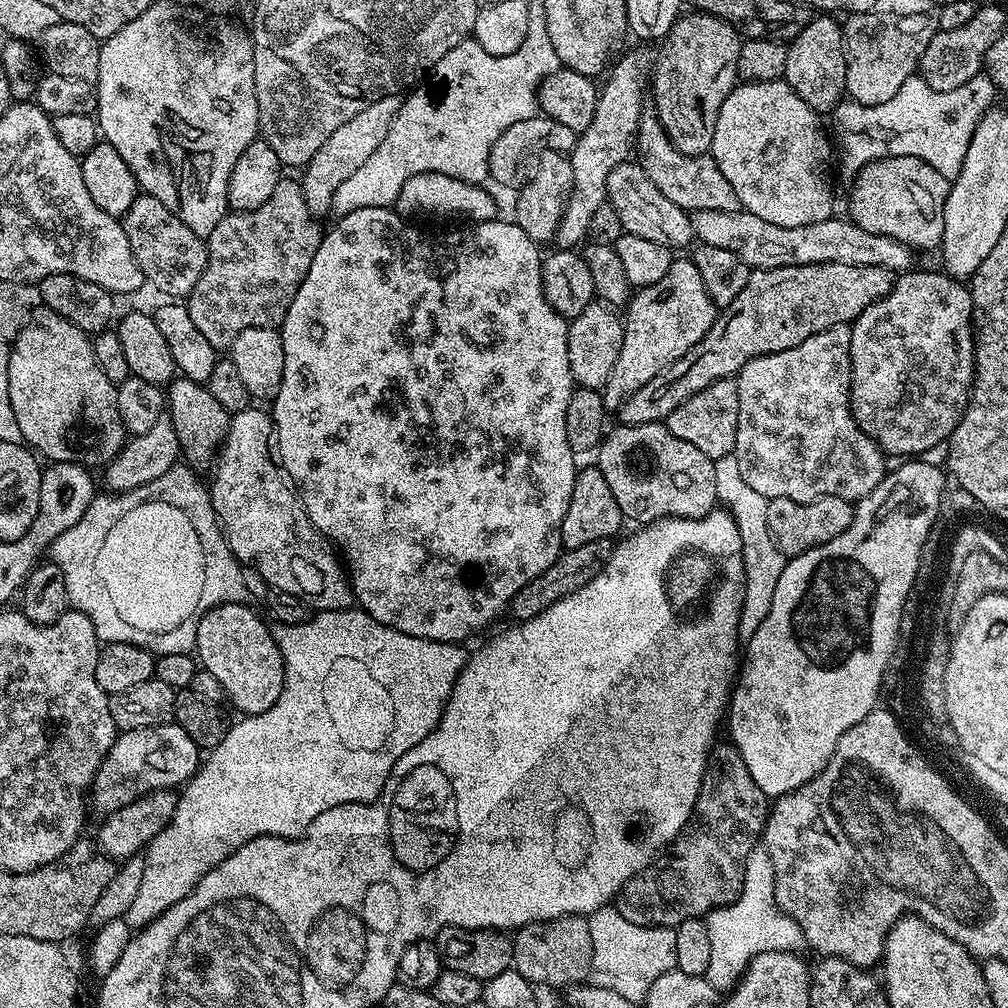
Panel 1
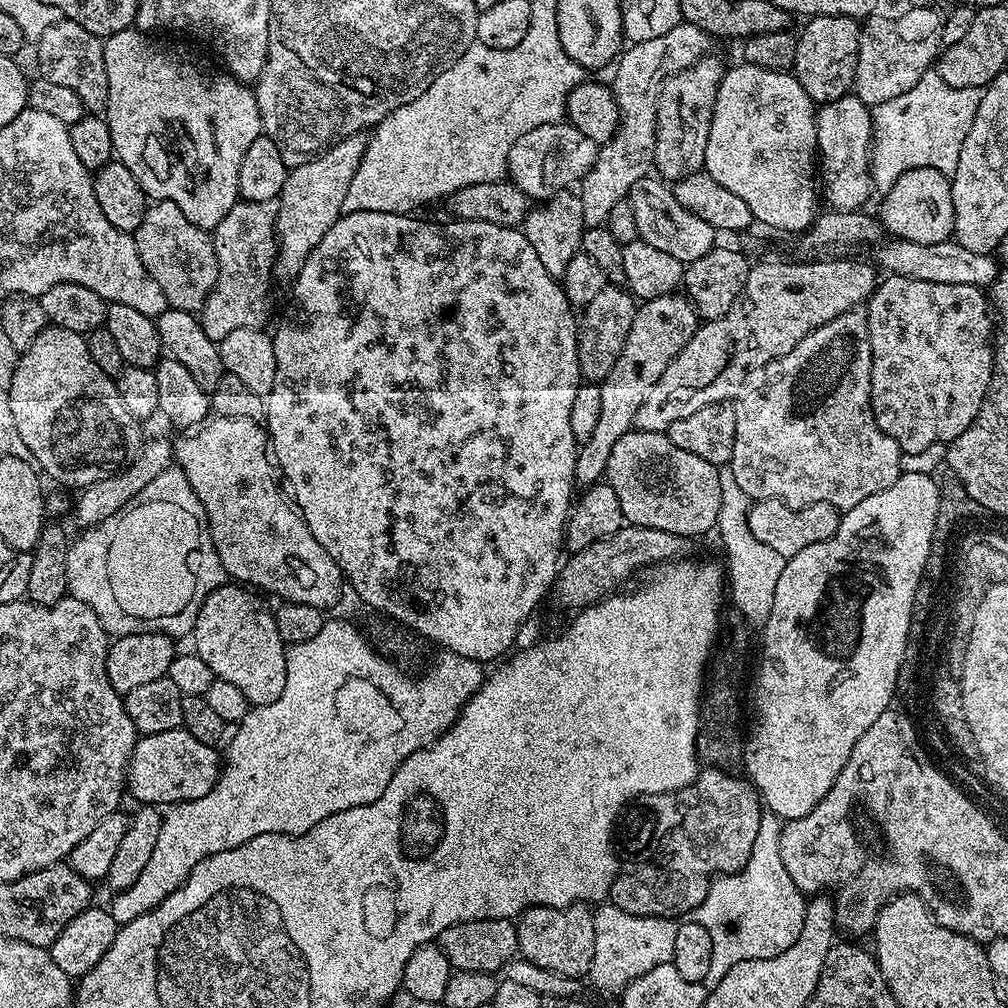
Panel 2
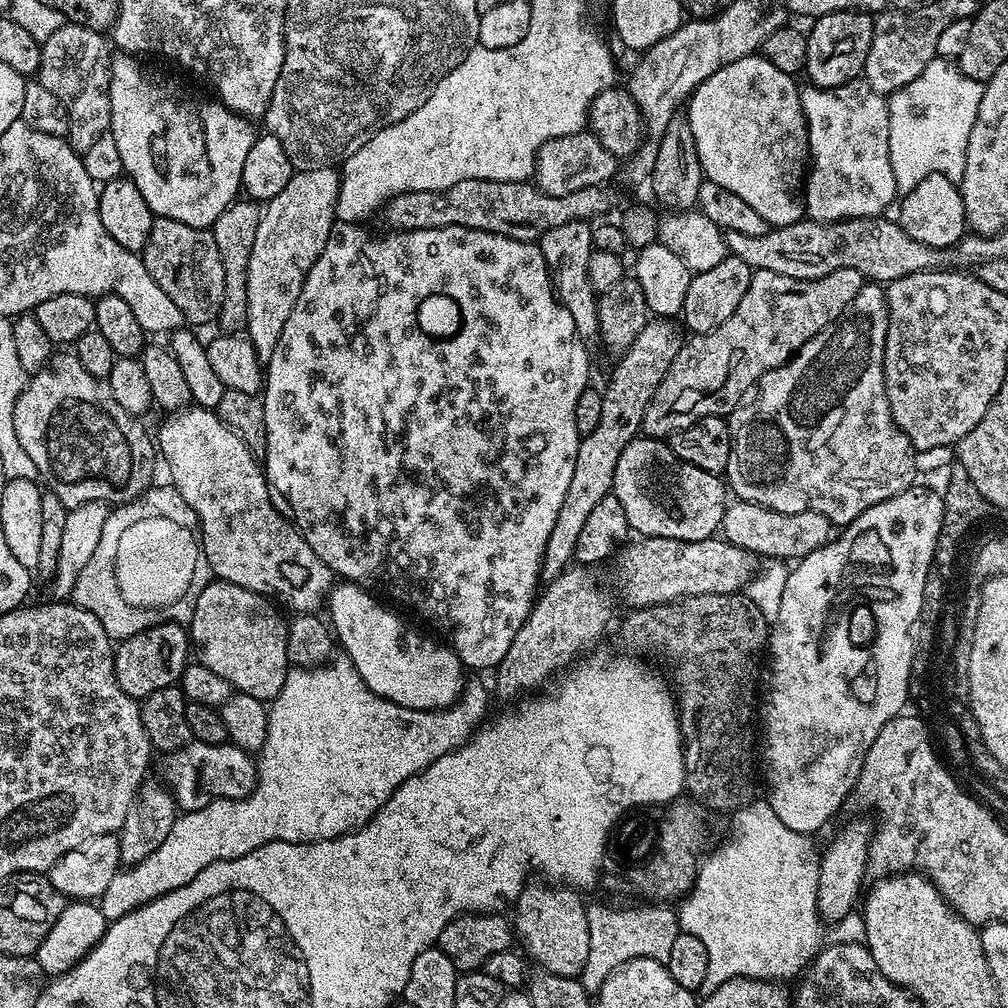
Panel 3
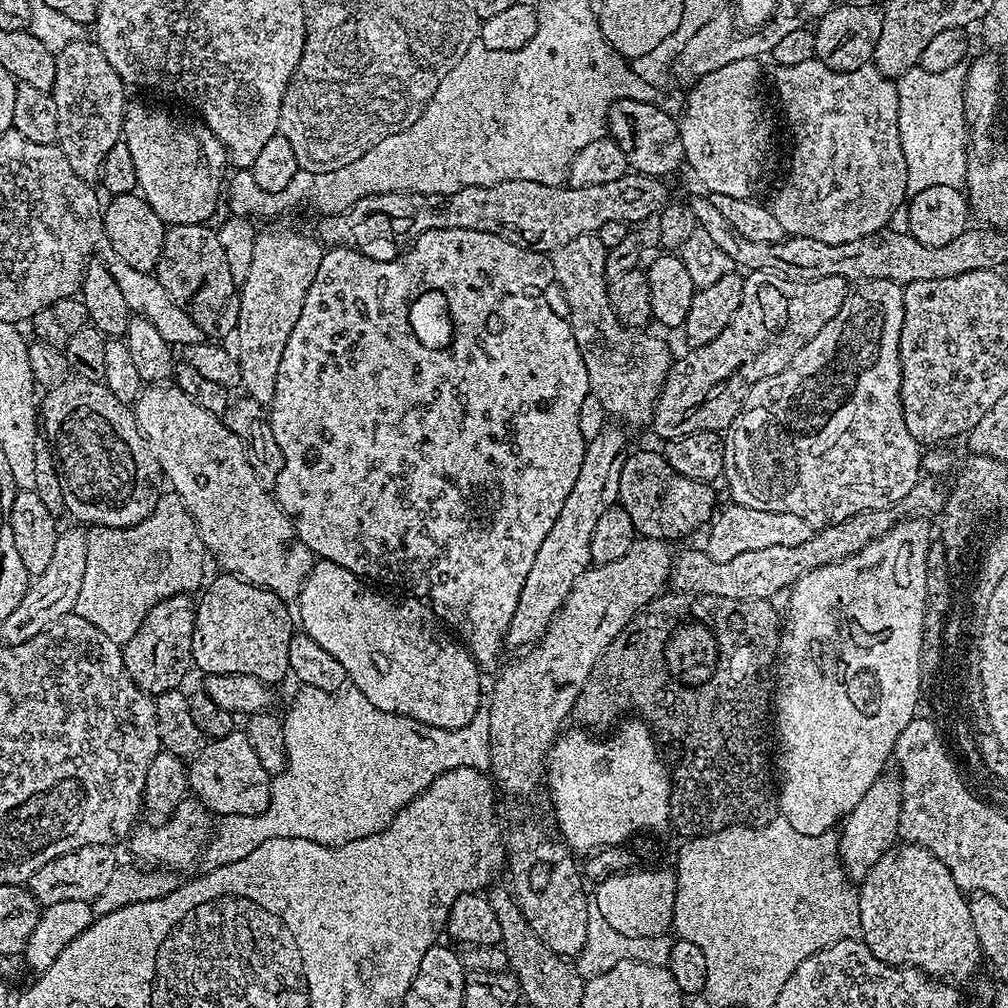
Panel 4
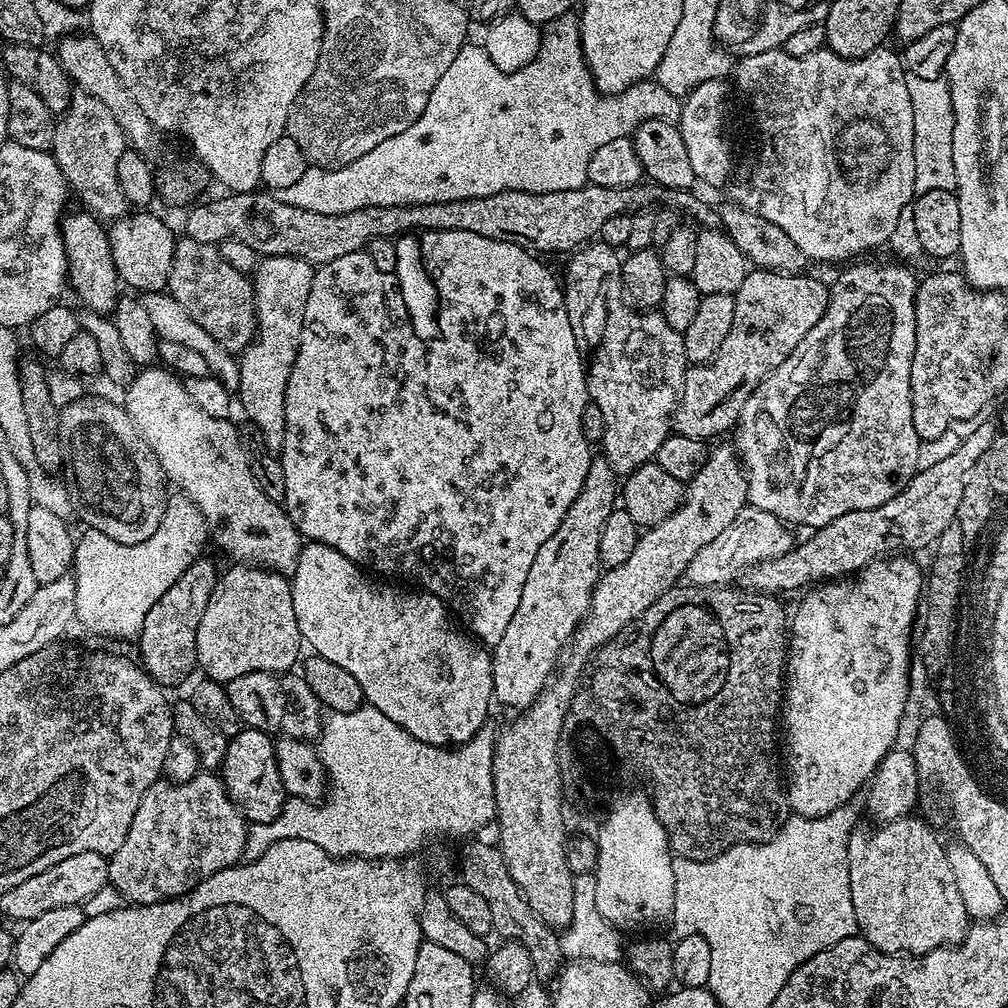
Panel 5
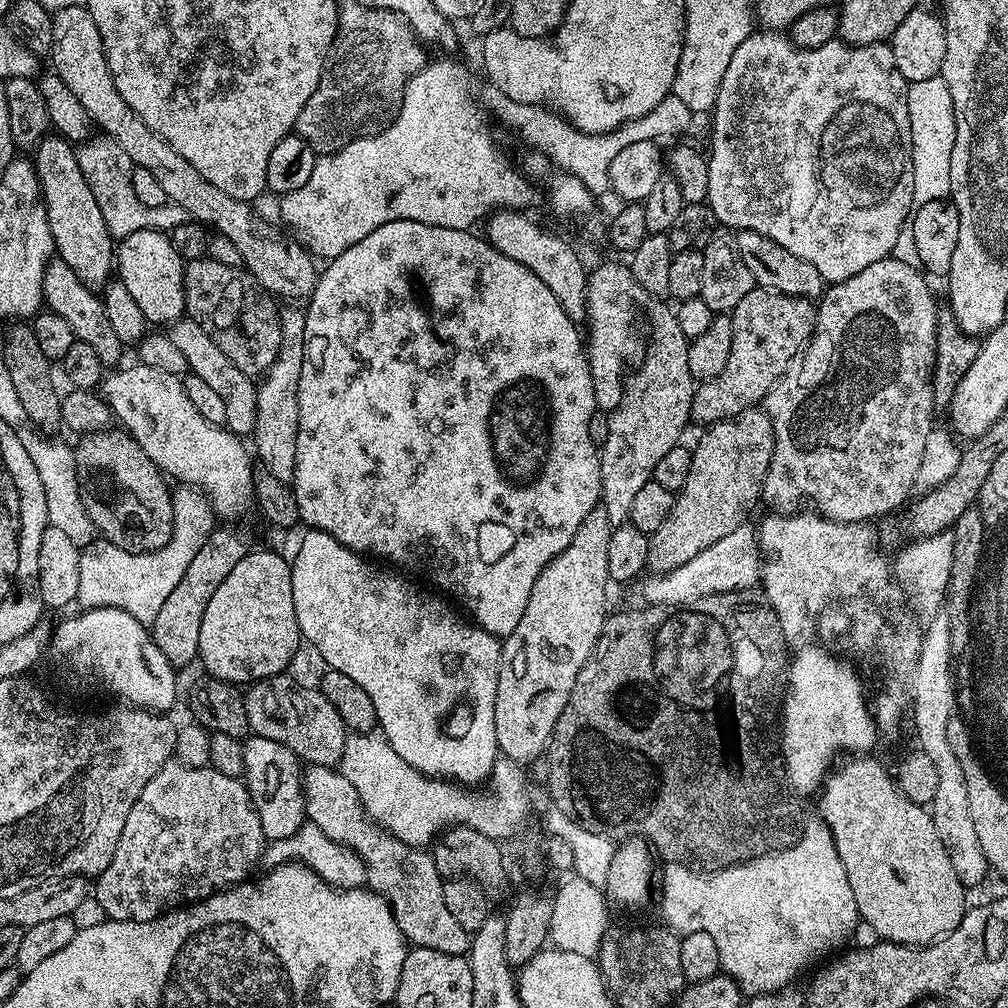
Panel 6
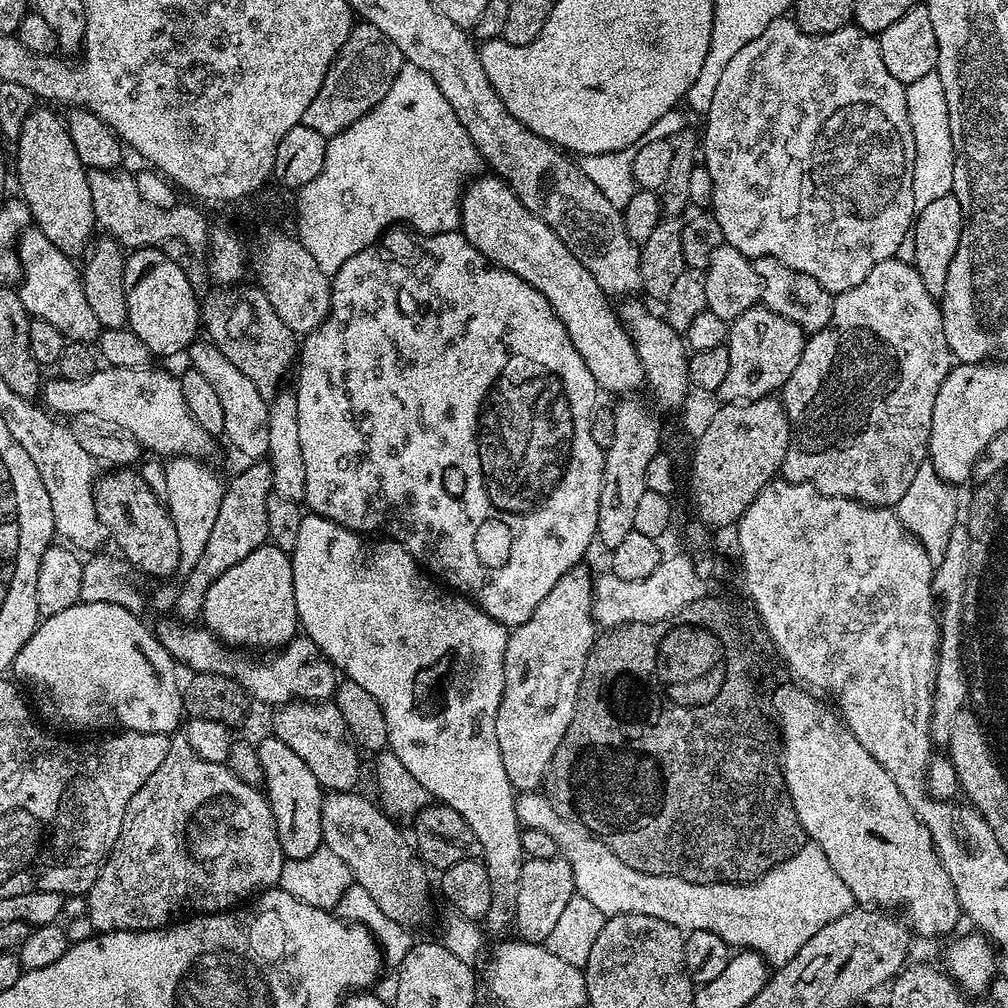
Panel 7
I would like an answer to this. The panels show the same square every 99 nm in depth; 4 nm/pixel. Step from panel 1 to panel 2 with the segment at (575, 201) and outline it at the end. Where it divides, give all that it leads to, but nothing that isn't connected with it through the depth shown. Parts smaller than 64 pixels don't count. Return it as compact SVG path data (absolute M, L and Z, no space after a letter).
M681 23L662 34L662 38L650 38L646 42L629 43L615 61L616 73L610 79L610 87L618 102L620 124L612 139L599 145L594 166L584 175L582 199L584 202L584 227L599 228L607 221L618 202L629 195L639 179L647 177L654 168L656 153L656 111L660 97L660 85L668 77L686 70L709 51L710 37L698 26Z

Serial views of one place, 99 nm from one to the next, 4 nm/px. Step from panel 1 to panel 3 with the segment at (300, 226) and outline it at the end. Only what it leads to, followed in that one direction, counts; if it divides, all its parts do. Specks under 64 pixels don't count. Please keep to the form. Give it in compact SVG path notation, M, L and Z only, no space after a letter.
M248 198L237 199L212 225L214 242L218 242L218 254L222 254L222 270L224 271L224 297L218 317L219 331L224 334L236 334L248 322L248 259L252 256L254 236L258 230L258 222L262 208L259 203Z

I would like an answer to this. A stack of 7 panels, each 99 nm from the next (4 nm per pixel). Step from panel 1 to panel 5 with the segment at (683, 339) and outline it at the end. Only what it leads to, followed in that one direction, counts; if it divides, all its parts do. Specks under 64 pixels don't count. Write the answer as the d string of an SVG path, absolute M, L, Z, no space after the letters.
M593 459L578 498L566 510L566 518L534 557L534 566L526 574L526 586L522 586L518 610L514 610L502 642L491 649L492 695L497 705L505 704L515 710L529 708L557 671L560 651L569 647L577 626L592 605L592 591L602 571L602 526L606 526L606 518L610 518L617 504L618 473L607 460Z

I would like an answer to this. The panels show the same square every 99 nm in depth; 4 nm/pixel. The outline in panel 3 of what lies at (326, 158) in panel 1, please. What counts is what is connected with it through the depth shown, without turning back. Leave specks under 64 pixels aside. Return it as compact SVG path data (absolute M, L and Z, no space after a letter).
M335 167L293 171L282 194L263 205L258 230L254 236L252 256L248 259L248 322L246 335L261 357L272 355L278 337L302 286L310 266L322 254L337 223L336 203L340 197L341 173Z

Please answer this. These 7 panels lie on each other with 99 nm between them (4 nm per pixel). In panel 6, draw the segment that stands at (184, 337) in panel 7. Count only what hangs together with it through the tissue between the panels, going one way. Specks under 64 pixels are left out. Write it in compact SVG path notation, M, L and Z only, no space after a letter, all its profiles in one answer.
M159 227L146 230L134 230L134 234L123 237L114 248L114 272L126 286L130 298L142 309L142 314L148 319L149 325L167 326L185 315L184 307L184 266L178 250L172 244L171 235L167 231L160 232Z

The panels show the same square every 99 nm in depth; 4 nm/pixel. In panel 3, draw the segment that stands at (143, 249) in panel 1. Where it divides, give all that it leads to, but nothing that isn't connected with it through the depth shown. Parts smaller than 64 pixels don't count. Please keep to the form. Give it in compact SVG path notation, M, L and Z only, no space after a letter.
M157 216L144 243L142 259L146 270L150 270L150 278L154 278L170 302L182 310L189 325L208 324L211 320L213 323L219 317L224 297L224 271L222 254L218 254L218 242L214 242L212 231Z

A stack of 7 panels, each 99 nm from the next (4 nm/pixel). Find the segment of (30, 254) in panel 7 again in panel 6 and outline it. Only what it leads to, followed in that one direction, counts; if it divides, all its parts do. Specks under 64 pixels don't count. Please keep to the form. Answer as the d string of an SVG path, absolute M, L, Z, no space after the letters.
M58 258L48 261L42 278L42 290L44 304L54 314L66 318L66 323L70 326L70 330L74 330L76 339L89 344L98 353L98 358L105 366L116 366L121 363L120 355L126 352L126 348L121 344L118 334L114 334L110 318L106 318L103 299L86 286L82 286L82 282L78 282L78 274L74 274L74 270L66 266L66 262Z

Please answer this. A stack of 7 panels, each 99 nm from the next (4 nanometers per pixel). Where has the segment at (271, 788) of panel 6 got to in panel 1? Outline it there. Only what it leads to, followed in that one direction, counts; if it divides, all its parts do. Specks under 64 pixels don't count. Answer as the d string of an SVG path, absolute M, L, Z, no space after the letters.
M178 723L121 731L98 774L92 779L91 807L93 804L100 814L107 814L118 811L122 806L130 806L130 802L148 796L151 792L179 789L195 776L201 763L202 749Z

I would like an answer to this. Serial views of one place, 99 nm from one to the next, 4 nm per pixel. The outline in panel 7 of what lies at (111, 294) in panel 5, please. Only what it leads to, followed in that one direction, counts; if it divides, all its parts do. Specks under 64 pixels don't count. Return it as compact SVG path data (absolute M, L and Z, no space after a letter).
M36 106L22 124L21 134L14 141L14 180L16 176L20 183L19 195L28 207L28 215L36 229L46 234L62 254L80 258L93 243L92 231L98 228L90 202L89 169L85 168L82 158L78 158L78 150L74 150L65 117L51 110L56 111L48 106Z

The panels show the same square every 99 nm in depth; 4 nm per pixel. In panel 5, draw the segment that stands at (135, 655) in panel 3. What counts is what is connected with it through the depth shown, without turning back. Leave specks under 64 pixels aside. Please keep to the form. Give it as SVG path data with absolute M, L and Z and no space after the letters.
M198 559L182 574L182 578L178 578L178 582L174 582L174 586L170 586L170 590L166 590L166 594L162 594L162 598L158 598L158 602L154 602L154 606L150 606L138 637L139 663L157 684L180 684L192 671L197 671L198 622L202 622L202 614L206 614L206 602L210 602L217 579L215 562Z

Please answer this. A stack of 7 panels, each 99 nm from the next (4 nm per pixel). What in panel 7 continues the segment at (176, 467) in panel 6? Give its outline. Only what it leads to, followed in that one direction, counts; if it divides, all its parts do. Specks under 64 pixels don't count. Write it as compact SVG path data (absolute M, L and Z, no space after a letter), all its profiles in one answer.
M101 367L86 382L70 382L53 378L42 388L42 404L49 413L64 418L94 414L109 422L118 422L122 430L130 430L138 438L141 449L157 452L163 458L174 456L207 457L214 438L194 422L190 410L186 410L186 398L182 398L182 386L175 375L160 368Z

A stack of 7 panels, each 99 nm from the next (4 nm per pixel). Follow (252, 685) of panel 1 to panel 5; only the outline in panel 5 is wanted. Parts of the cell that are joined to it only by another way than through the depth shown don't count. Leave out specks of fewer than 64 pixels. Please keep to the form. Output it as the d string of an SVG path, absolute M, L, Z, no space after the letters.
M237 563L228 573L221 575L210 594L210 602L206 602L206 614L202 614L202 622L198 622L198 638L196 639L196 663L199 671L207 679L227 682L234 678L242 678L242 674L255 672L287 673L301 659L302 637L298 630L298 618L294 618L294 602L292 601L292 585L289 577L279 572L270 572L266 568L258 568Z

